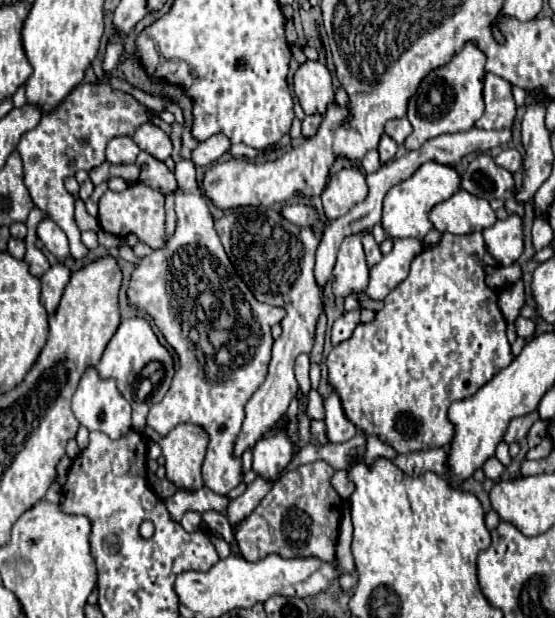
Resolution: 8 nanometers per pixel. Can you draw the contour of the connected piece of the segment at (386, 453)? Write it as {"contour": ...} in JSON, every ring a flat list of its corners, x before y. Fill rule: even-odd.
{"contour":[[364,434,366,438,366,464,372,464,376,458,392,458,398,456,398,452,390,446,384,444,384,440,380,440,380,436,372,436,372,434]]}

